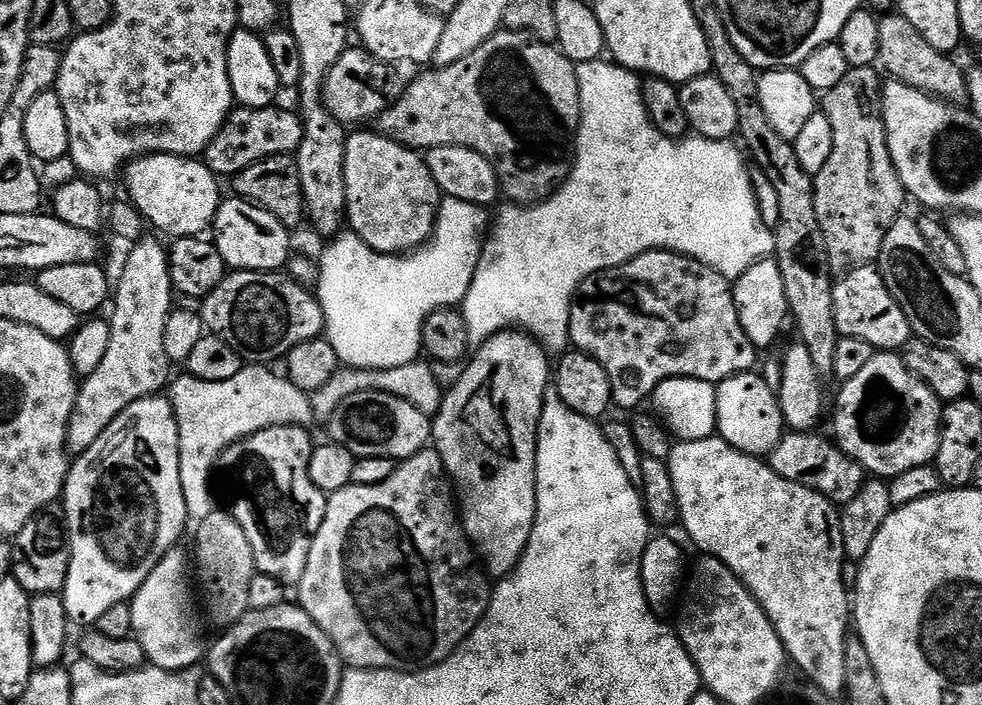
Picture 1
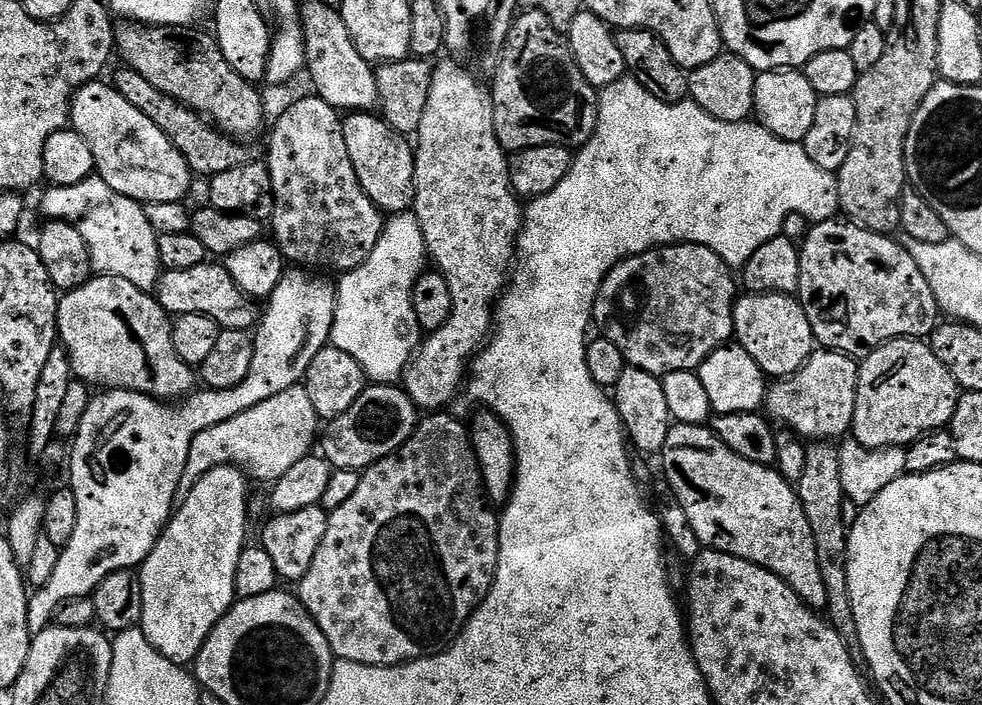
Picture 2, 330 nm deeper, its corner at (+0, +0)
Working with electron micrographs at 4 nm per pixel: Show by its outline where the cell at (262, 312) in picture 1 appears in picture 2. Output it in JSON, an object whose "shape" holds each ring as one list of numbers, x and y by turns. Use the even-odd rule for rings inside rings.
{"shape":[[205,262,194,266,190,270,168,270,161,275,154,295,164,308,164,311,173,317,186,314,202,314,209,316,221,329,243,328,251,329,257,323,258,310,251,301,237,287,227,267,220,262],[212,263,212,264,211,264]]}

